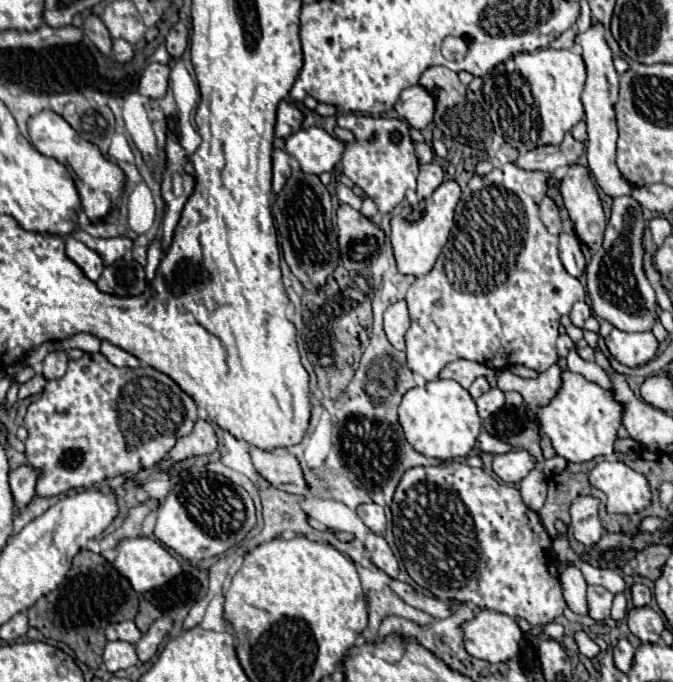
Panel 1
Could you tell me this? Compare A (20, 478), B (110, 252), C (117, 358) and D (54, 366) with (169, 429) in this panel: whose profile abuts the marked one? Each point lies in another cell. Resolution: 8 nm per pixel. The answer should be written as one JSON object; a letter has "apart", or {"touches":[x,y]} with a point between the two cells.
{"A":{"touches":[38,477]},"B":"apart","C":{"touches":[117,366]},"D":{"touches":[62,375]}}

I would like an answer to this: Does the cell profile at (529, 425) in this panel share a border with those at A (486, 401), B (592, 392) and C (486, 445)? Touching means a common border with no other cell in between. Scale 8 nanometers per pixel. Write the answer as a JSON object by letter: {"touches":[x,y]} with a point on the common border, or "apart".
{"A":{"touches":[495,412]},"B":{"touches":[538,422]},"C":{"touches":[500,439]}}

